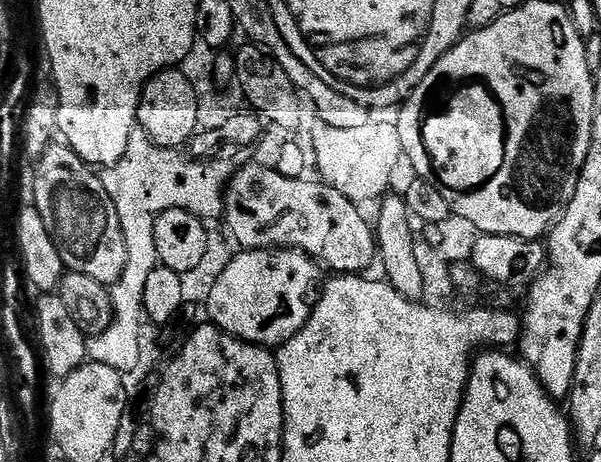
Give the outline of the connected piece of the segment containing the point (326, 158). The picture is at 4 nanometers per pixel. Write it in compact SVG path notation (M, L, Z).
M369 121L358 129L334 129L323 125L317 128L312 135L310 151L312 155L316 154L319 178L329 187L338 189L338 193L349 199L365 217L375 216L378 204L389 194L392 174L396 166L402 163L404 154L395 122Z

